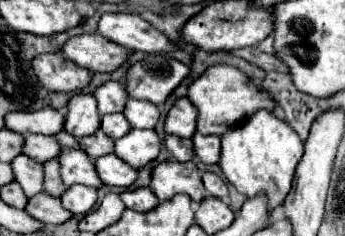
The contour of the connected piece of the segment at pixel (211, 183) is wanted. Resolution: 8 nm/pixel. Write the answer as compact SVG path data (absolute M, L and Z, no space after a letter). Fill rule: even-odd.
M206 172L206 174L202 176L202 180L204 180L204 186L206 186L208 194L212 194L212 196L216 196L216 198L224 198L224 196L228 196L226 182L224 182L218 174L214 174L214 172Z

